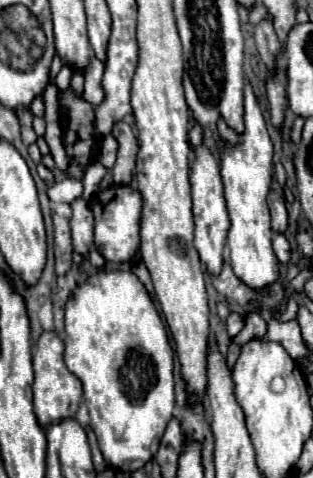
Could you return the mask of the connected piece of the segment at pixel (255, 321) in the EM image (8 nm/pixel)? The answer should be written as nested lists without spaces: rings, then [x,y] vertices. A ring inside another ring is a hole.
[[[251,310],[245,316],[245,328],[237,336],[231,338],[231,344],[245,344],[245,342],[249,342],[255,336],[265,336],[265,332],[267,332],[265,320],[261,318],[261,314],[257,310]]]

